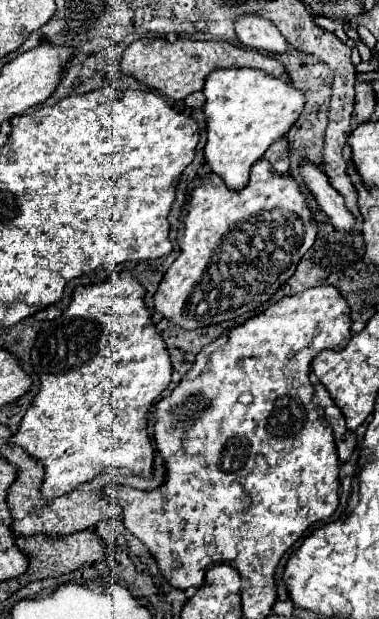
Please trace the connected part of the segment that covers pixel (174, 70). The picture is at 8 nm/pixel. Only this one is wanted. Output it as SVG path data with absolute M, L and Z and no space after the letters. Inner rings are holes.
M142 38L134 40L122 56L122 72L128 76L134 76L138 82L146 84L148 88L154 88L168 98L174 100L184 100L188 94L198 92L204 88L206 76L216 70L216 68L234 68L234 66L250 66L250 68L260 68L274 78L280 78L282 74L286 76L284 64L258 50L234 46L228 42L198 42L190 38L178 38L174 42L164 40L164 38Z

